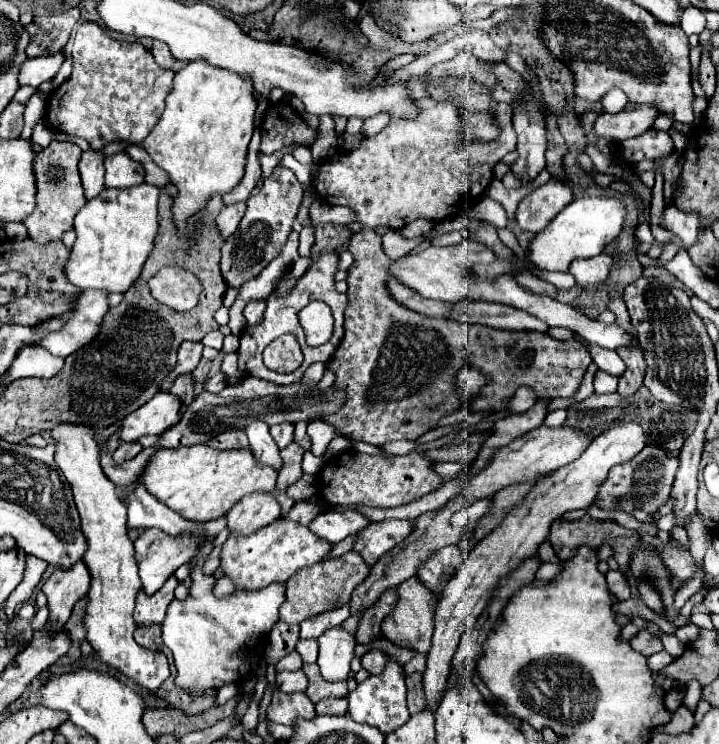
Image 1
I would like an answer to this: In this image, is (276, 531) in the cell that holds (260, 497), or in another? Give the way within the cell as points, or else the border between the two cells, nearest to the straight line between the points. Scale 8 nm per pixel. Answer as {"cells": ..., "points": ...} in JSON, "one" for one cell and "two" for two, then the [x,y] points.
{"cells":"two","points":[[230,535],[244,537],[253,535],[257,533],[257,530],[268,526],[271,522],[277,521],[283,516]]}

